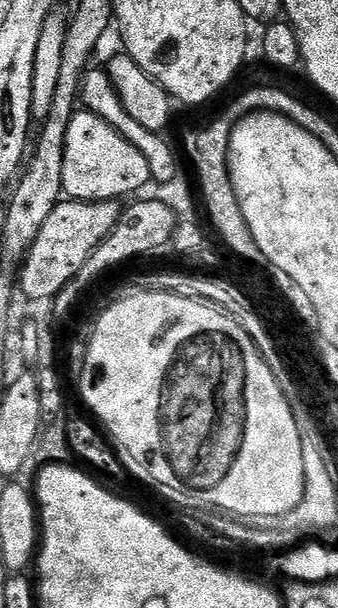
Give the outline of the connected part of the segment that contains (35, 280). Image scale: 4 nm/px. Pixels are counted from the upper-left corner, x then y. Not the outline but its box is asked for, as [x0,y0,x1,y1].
[17,199,121,301]

